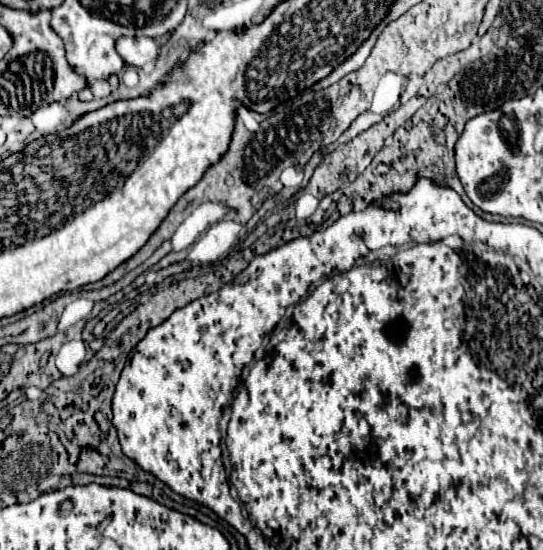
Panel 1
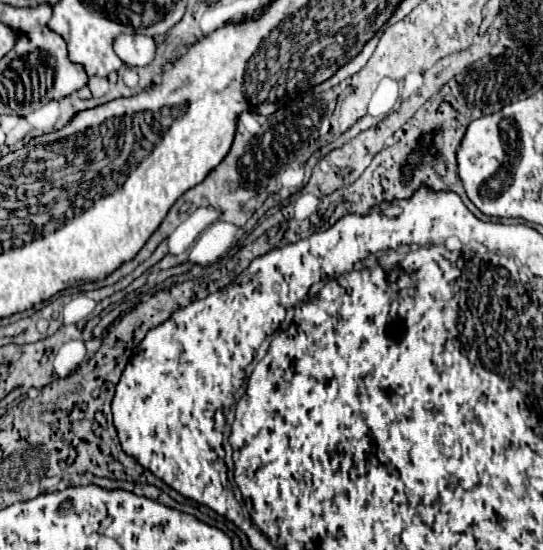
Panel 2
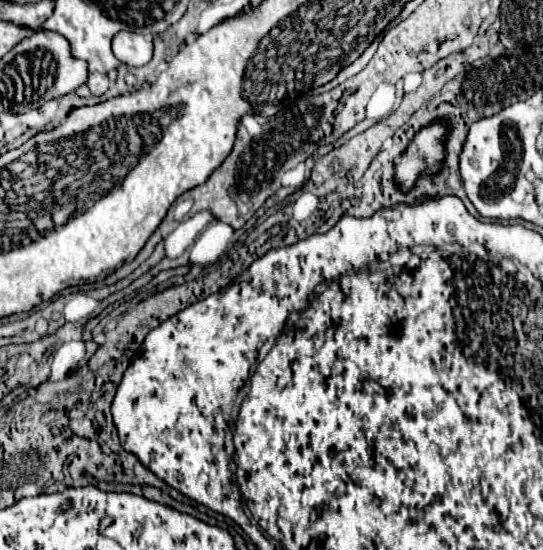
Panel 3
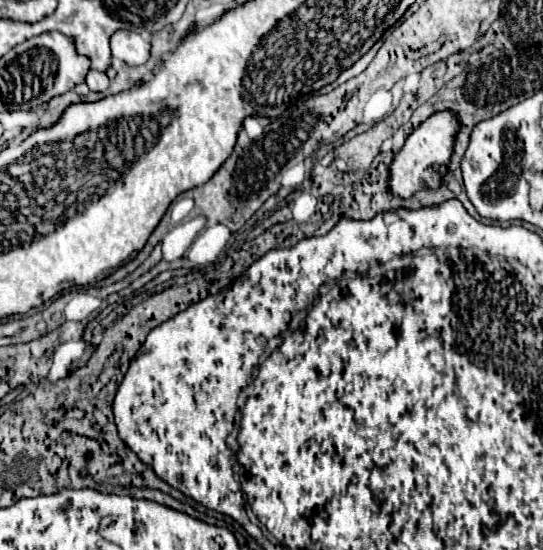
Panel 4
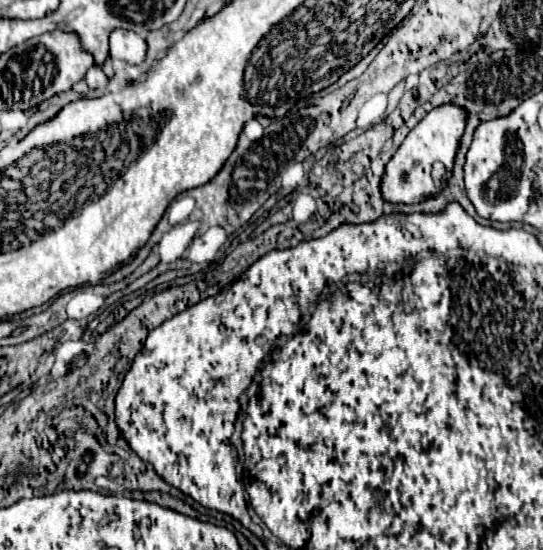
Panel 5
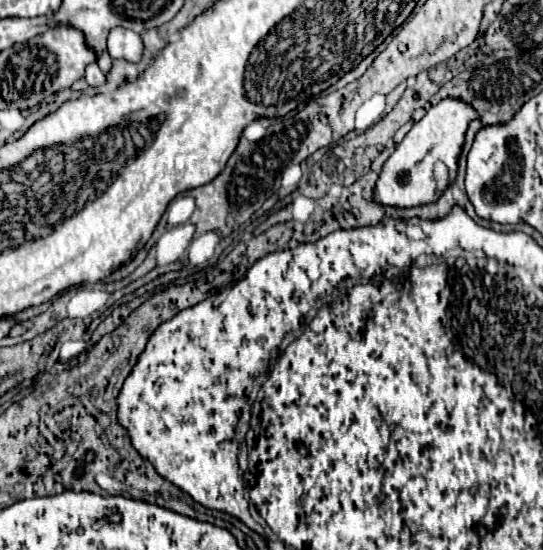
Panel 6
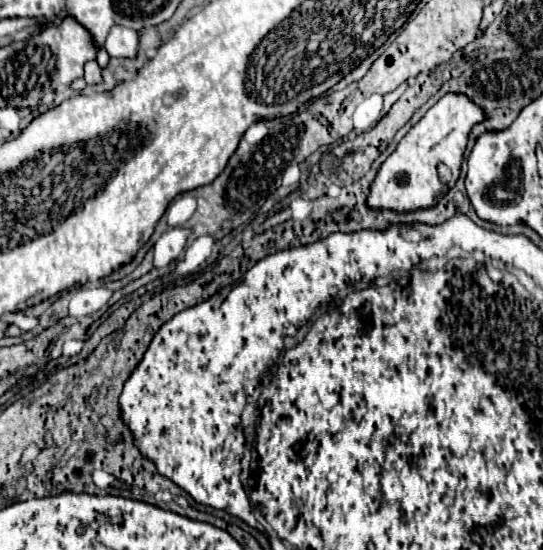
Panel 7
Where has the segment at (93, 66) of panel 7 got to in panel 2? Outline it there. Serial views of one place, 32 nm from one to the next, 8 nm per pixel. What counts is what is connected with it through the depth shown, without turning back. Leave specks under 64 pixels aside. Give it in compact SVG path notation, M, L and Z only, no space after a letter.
M92 76L92 78L88 80L88 88L90 88L90 92L92 92L92 96L94 96L94 98L104 96L104 94L108 92L108 78Z

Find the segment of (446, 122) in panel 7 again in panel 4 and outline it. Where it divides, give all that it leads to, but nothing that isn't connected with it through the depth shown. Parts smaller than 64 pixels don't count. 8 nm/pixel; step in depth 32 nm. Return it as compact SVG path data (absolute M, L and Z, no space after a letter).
M444 108L434 112L430 118L426 118L404 142L400 152L390 162L388 170L388 192L390 196L408 200L412 198L420 188L434 188L438 186L438 178L434 176L432 164L442 164L448 168L448 160L452 158L452 144L456 140L456 132L460 132L460 120L452 108Z

